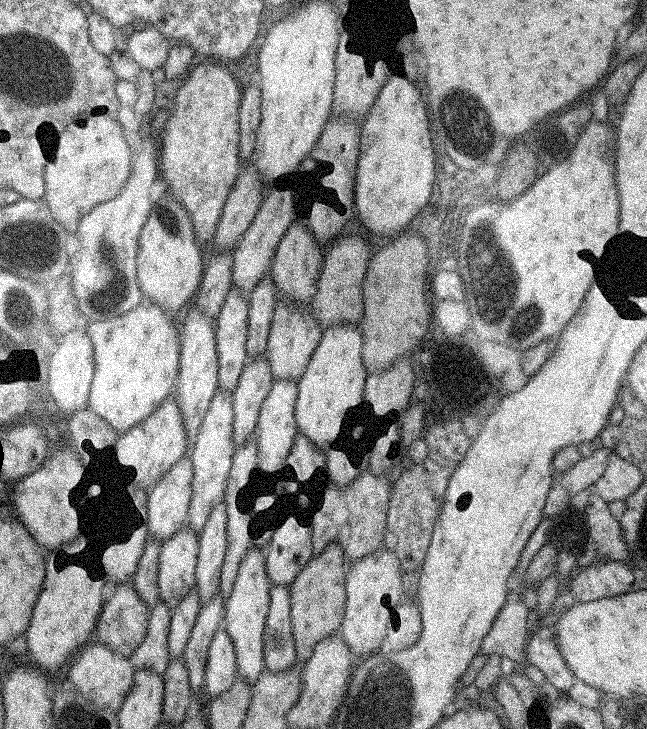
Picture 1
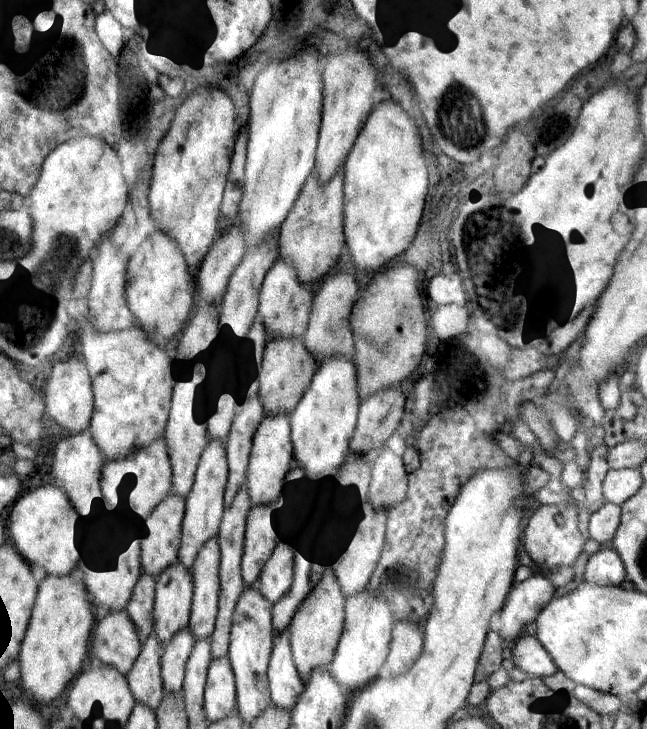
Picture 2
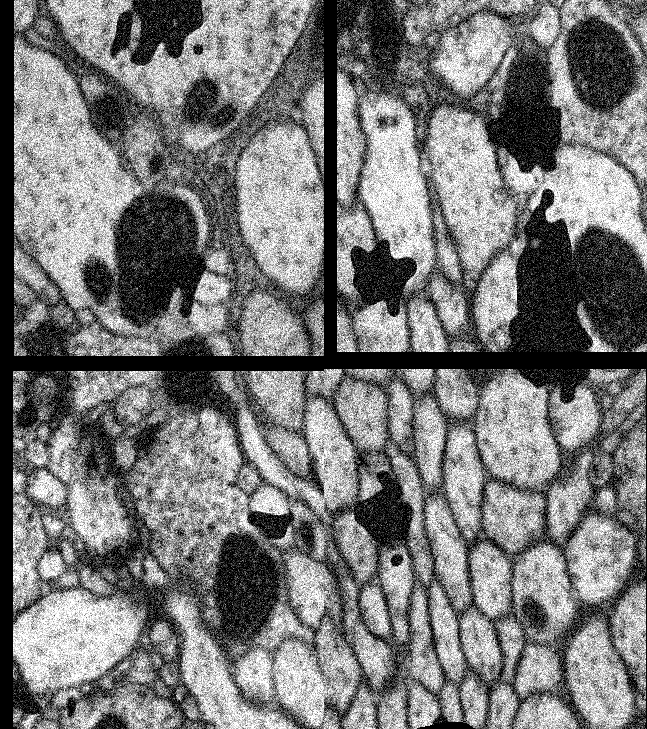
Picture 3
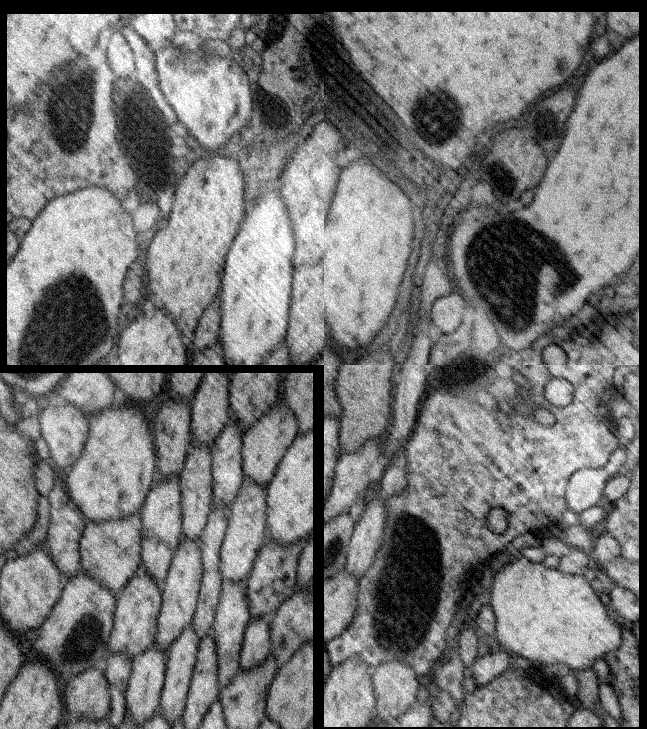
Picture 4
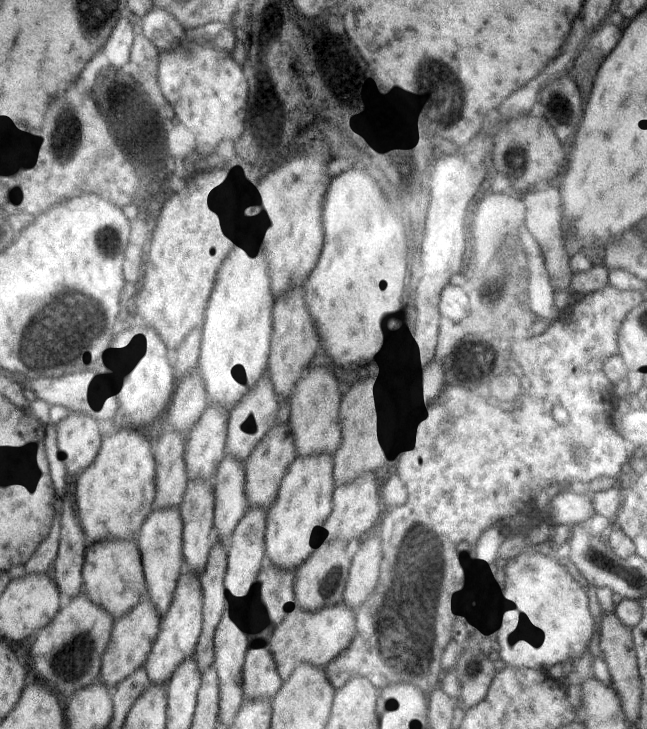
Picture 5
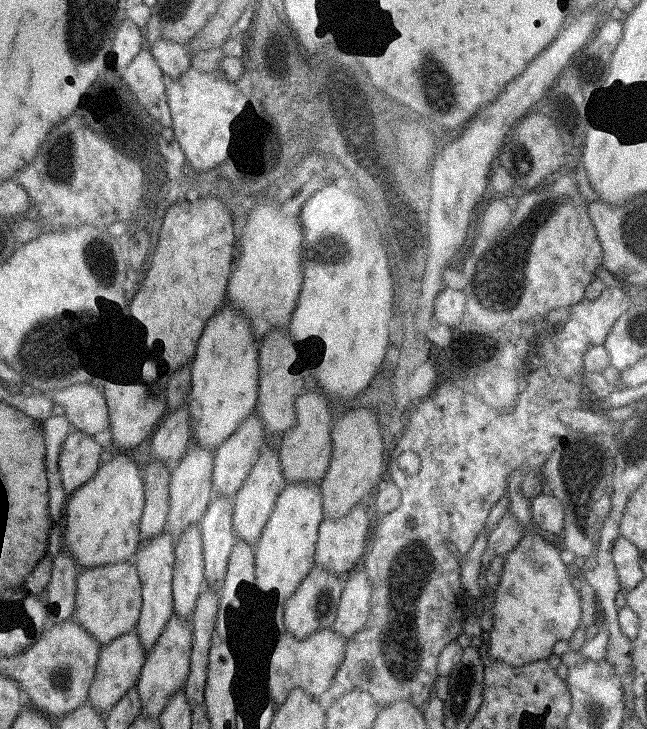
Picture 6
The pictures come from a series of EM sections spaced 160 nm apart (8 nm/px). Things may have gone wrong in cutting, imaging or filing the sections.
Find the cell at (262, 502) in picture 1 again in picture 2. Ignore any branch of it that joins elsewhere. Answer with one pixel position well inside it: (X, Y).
(261, 539)

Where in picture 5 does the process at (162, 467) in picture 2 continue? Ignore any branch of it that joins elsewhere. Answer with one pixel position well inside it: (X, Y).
(114, 577)

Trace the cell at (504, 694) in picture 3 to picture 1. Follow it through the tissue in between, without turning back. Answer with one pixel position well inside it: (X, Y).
(153, 654)

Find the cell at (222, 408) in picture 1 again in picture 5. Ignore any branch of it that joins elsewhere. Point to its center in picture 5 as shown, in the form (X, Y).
(180, 630)

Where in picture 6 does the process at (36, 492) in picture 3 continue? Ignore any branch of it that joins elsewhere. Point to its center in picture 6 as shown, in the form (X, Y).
(547, 513)

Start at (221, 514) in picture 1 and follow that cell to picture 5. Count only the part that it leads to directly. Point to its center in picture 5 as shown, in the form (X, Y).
(182, 691)

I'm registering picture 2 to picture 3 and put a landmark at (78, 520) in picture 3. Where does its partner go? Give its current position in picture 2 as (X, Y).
(581, 514)

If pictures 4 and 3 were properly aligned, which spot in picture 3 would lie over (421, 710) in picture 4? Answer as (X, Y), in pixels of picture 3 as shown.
(229, 719)

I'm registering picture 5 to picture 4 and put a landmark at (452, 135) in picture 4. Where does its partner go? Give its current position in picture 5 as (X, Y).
(460, 124)

